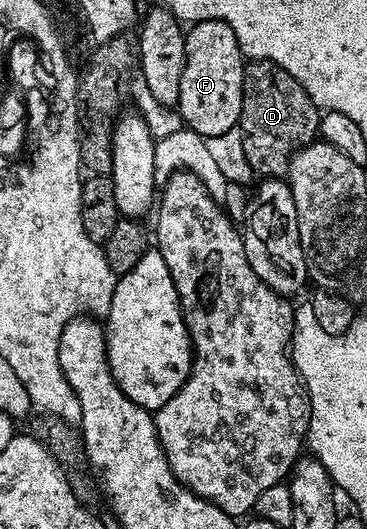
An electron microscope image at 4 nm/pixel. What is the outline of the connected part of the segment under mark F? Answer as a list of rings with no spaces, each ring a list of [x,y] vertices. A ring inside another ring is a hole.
[[[201,20],[187,29],[184,38],[184,69],[178,111],[189,129],[205,138],[235,129],[244,105],[245,53],[240,51],[234,30],[222,20]]]

